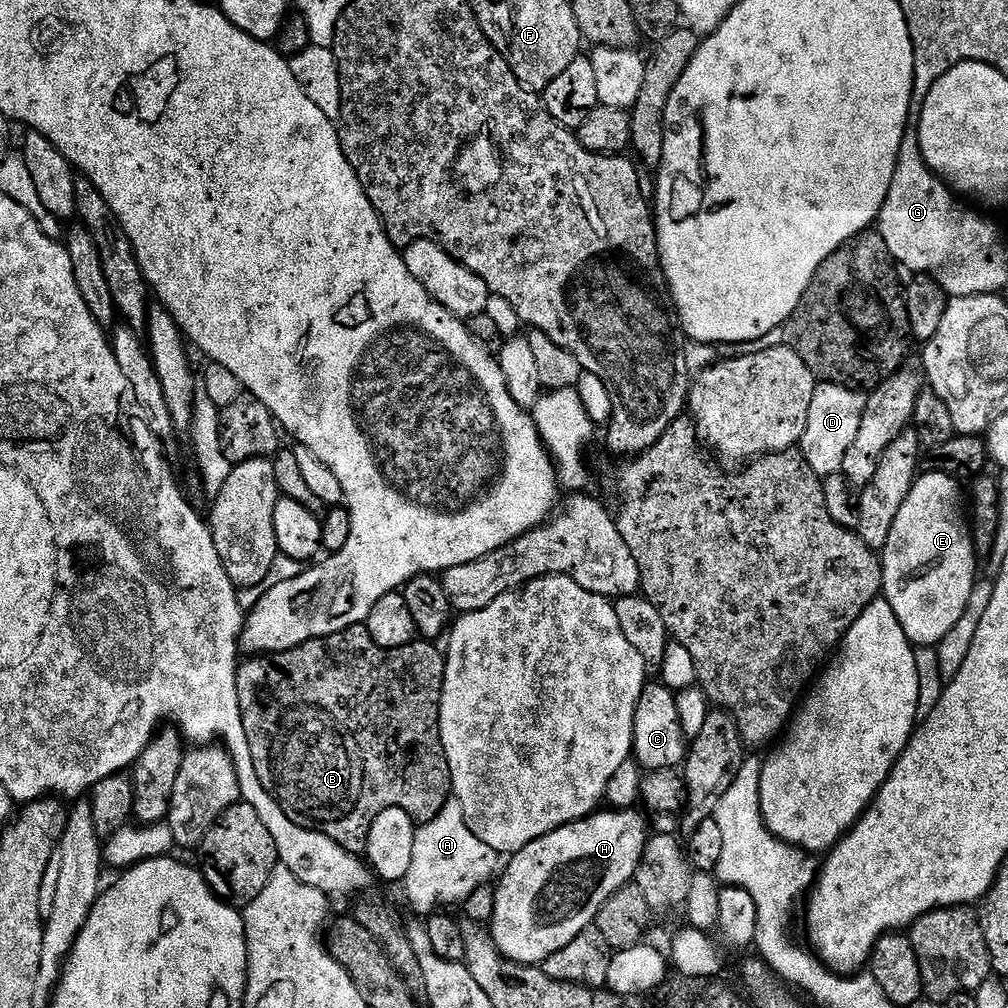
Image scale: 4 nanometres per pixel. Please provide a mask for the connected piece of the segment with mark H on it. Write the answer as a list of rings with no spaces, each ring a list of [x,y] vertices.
[[[636,808],[597,810],[582,820],[576,820],[572,824],[562,826],[558,830],[554,830],[534,842],[530,842],[530,846],[526,846],[520,852],[515,853],[515,855],[509,859],[512,861],[509,862],[508,869],[504,872],[504,877],[502,877],[503,872],[499,877],[499,880],[501,879],[500,884],[497,883],[495,885],[496,901],[494,902],[494,916],[490,923],[490,935],[498,946],[500,953],[502,953],[507,960],[512,960],[516,964],[540,966],[543,965],[546,958],[550,958],[550,954],[558,954],[558,950],[562,950],[562,946],[568,945],[573,938],[578,938],[578,934],[582,934],[582,930],[593,927],[596,922],[596,915],[602,910],[602,906],[606,906],[608,899],[618,890],[622,890],[627,884],[635,881],[636,872],[640,869],[640,863],[642,862],[644,847],[648,845],[649,835],[650,824],[643,811],[637,810]]]

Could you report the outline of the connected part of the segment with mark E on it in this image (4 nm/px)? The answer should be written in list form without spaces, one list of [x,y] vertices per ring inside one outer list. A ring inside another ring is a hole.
[[[945,472],[917,475],[910,494],[906,494],[906,502],[902,502],[902,510],[898,510],[898,518],[894,518],[894,530],[890,530],[890,538],[882,553],[883,599],[890,602],[890,610],[894,610],[902,630],[906,630],[906,638],[913,646],[931,648],[940,645],[965,613],[971,588],[978,579],[976,543],[972,541],[966,500],[960,497],[960,488],[961,485]]]

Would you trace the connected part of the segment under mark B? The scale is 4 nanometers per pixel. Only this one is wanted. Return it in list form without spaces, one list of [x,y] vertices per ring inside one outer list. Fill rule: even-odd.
[[[367,623],[355,624],[346,630],[338,630],[338,634],[323,636],[305,644],[294,646],[285,652],[269,652],[256,654],[248,661],[241,663],[236,669],[236,685],[238,686],[238,706],[242,710],[242,726],[246,726],[246,742],[250,742],[250,754],[254,754],[254,770],[258,770],[258,782],[286,810],[286,814],[298,826],[315,828],[324,832],[338,846],[348,852],[357,854],[365,851],[370,834],[370,826],[382,810],[401,808],[410,814],[417,825],[429,824],[431,820],[446,806],[453,795],[450,778],[450,762],[446,762],[446,750],[440,737],[440,703],[444,689],[445,653],[436,649],[435,643],[417,638],[406,646],[383,648],[370,638]]]

